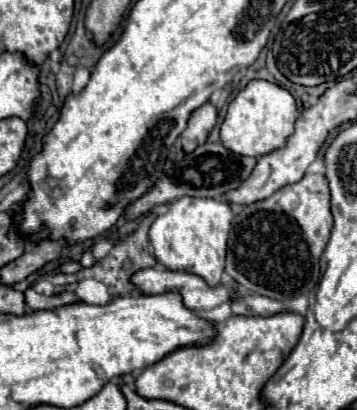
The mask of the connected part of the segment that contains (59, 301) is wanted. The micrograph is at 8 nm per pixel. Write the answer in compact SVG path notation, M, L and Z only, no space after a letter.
M29 288L25 292L25 300L27 300L29 310L57 310L61 306L81 302L75 292L61 292L61 294L53 294L53 296L41 296L41 294L35 294L33 288Z

